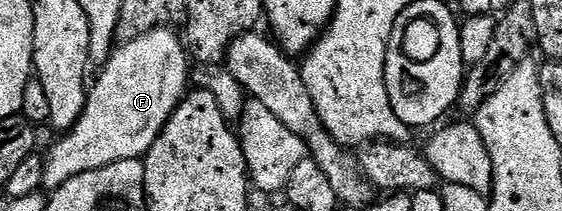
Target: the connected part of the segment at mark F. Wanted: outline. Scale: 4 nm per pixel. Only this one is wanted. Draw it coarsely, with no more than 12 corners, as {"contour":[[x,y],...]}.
{"contour":[[177,33],[119,45],[45,189],[147,156],[190,84]]}

